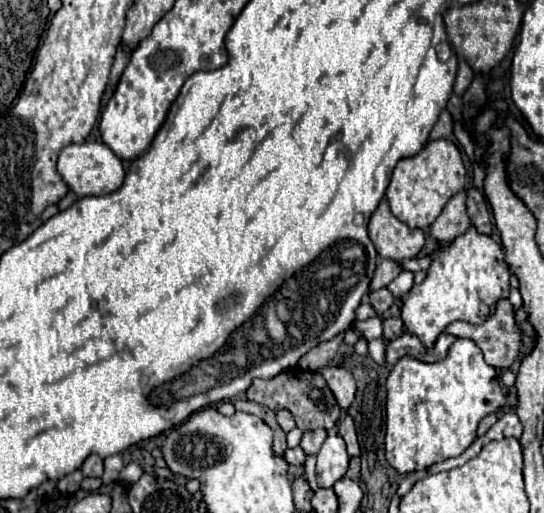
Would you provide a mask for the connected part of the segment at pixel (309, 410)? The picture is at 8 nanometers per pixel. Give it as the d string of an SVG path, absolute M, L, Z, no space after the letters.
M301 368L285 370L271 380L259 380L259 378L253 380L253 384L247 390L247 398L261 406L271 408L271 410L287 408L295 416L297 428L301 428L303 432L311 432L317 428L323 428L323 430L335 428L337 420L341 416L341 408L337 406L333 392L327 388L325 378L319 372L309 372L309 370L301 370Z

